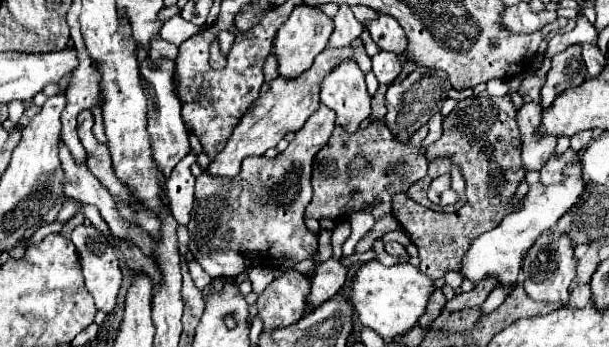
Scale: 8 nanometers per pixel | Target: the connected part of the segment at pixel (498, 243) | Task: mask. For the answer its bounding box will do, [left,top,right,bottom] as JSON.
[461,161,585,285]

